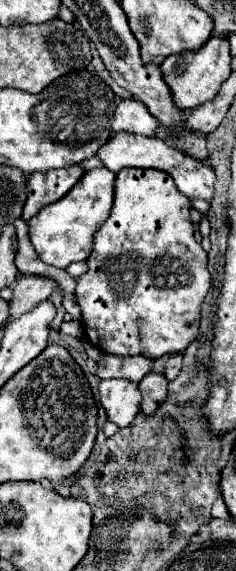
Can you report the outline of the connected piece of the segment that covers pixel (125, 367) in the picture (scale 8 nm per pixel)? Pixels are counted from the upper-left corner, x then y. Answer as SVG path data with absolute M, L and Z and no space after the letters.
M100 351L100 359L96 363L96 375L100 379L130 379L132 383L138 383L146 373L150 373L152 361L136 355L136 357L118 357L106 351Z

